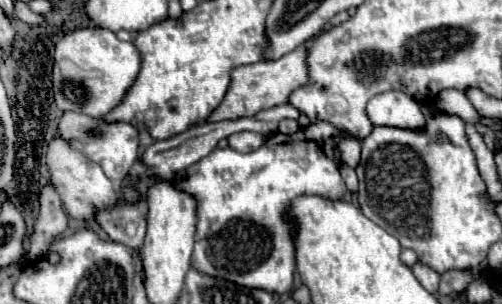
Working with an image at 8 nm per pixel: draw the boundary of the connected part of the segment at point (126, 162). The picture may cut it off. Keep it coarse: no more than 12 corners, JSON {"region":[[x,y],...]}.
{"region":[[65,111],[57,131],[121,183],[135,161],[139,131]]}

